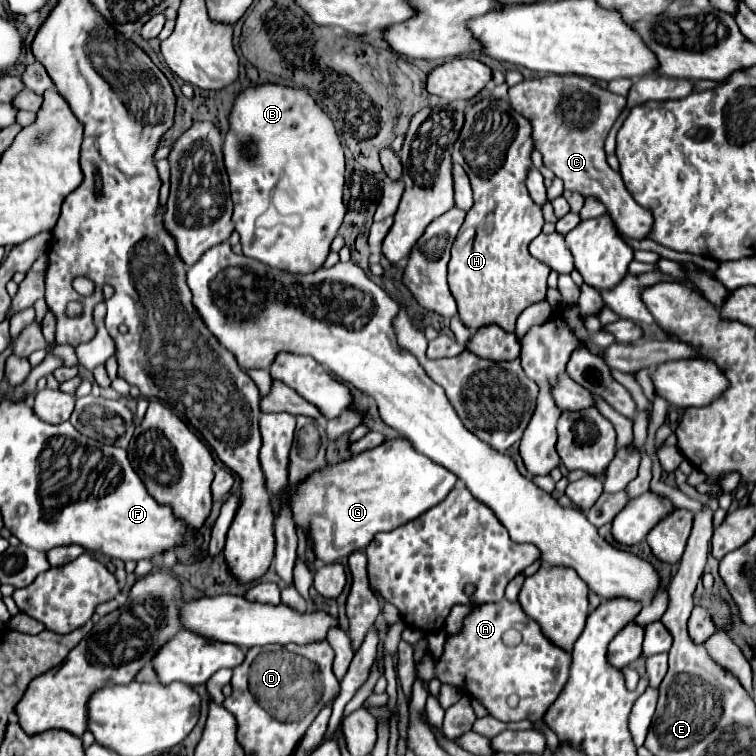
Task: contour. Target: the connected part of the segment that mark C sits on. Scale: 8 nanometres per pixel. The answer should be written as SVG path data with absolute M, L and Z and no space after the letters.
M548 74L544 78L524 80L512 86L508 96L512 108L530 120L534 148L542 152L544 166L564 182L564 188L576 190L584 198L592 196L600 200L620 234L638 240L646 238L654 222L652 212L630 198L622 176L608 166L604 154L604 140L626 106L626 98L612 94L590 78L576 78L572 74Z

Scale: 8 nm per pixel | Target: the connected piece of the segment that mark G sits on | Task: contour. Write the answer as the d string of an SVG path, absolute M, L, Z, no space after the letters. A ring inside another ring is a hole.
M398 436L394 440L386 440L384 444L368 452L352 456L336 466L326 466L324 470L312 474L306 482L302 482L298 490L292 488L294 522L300 524L306 532L310 530L318 560L330 564L350 556L356 550L364 550L372 542L374 534L398 528L404 522L410 522L416 516L430 510L432 506L440 504L450 494L450 490L454 490L456 482L458 482L456 474L452 474L444 466L438 466L430 458L424 458L412 448L408 438Z

